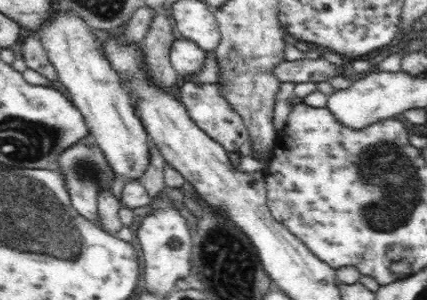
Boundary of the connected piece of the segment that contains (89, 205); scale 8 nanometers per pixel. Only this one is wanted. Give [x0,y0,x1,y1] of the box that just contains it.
[55,142,126,222]

